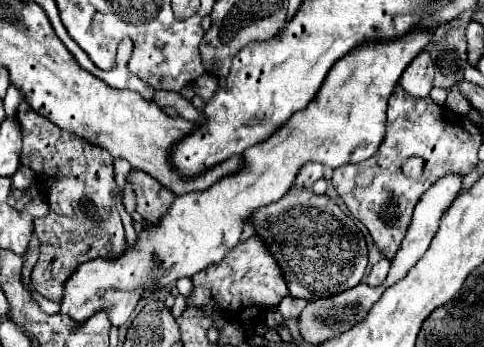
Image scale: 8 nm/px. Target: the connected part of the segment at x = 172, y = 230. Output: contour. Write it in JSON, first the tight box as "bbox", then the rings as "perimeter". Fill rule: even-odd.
{"bbox":[60,27,434,327],"perimeter":[[[416,27],[416,29],[408,31],[408,35],[402,35],[400,39],[390,39],[388,43],[386,41],[384,43],[382,41],[364,43],[362,47],[356,47],[354,51],[344,55],[344,59],[340,59],[340,63],[334,63],[334,67],[328,71],[320,91],[316,93],[312,103],[308,103],[308,107],[296,111],[296,115],[292,115],[292,119],[288,119],[284,123],[284,127],[276,129],[264,143],[256,143],[256,147],[248,147],[248,151],[244,151],[244,159],[246,159],[244,173],[224,177],[206,191],[186,193],[186,195],[176,197],[170,211],[160,219],[160,223],[150,225],[150,229],[142,231],[136,247],[128,247],[122,257],[110,259],[110,261],[94,259],[94,261],[82,263],[82,267],[76,269],[76,273],[72,273],[72,277],[64,285],[60,313],[66,313],[74,321],[86,321],[96,311],[106,311],[110,315],[110,323],[114,327],[124,325],[128,321],[130,313],[134,311],[142,291],[146,289],[144,283],[148,279],[154,279],[156,285],[166,287],[182,277],[196,275],[198,271],[202,271],[204,267],[208,267],[212,263],[218,263],[232,247],[238,245],[240,233],[244,229],[244,219],[254,209],[268,205],[272,201],[278,201],[294,185],[294,179],[304,163],[316,161],[316,163],[330,165],[336,169],[340,165],[358,163],[358,161],[364,161],[370,155],[374,155],[386,135],[388,97],[392,95],[392,89],[398,83],[402,71],[432,41],[432,37],[434,37],[434,29],[428,31],[428,27]],[[154,261],[162,261],[160,267],[154,267]]]}

